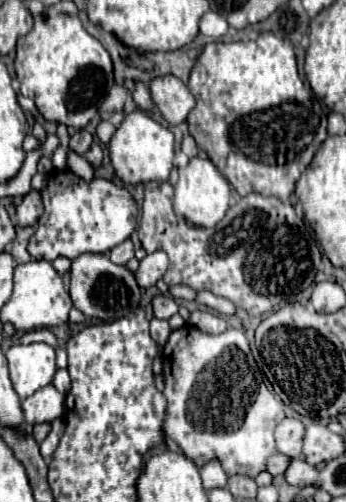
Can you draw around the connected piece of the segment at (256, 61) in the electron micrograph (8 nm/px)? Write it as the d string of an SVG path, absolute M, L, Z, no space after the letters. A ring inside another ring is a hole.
M261 33L255 41L207 43L191 71L187 87L197 101L187 117L189 133L235 191L241 197L261 193L287 201L299 175L307 169L315 151L327 139L327 119L325 115L313 113L313 95L305 89L297 73L291 41L275 37L273 33Z

